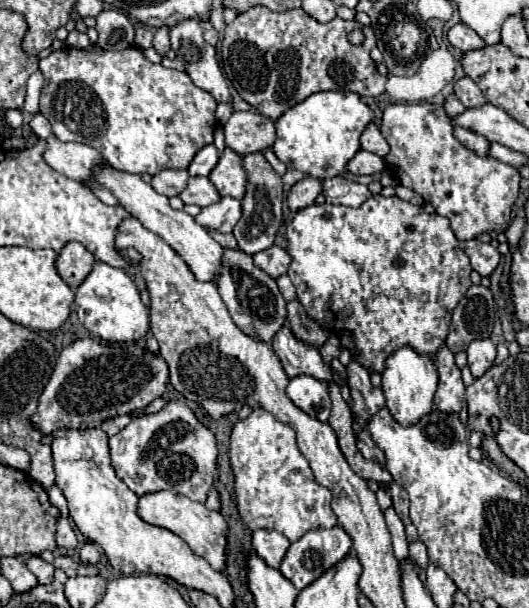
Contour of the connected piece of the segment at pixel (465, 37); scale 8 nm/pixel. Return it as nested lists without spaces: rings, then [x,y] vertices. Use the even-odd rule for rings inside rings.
[[[454,24],[450,30],[448,30],[448,42],[462,50],[462,52],[468,52],[468,50],[478,50],[478,48],[484,48],[484,40],[472,30],[468,28],[466,24]]]

